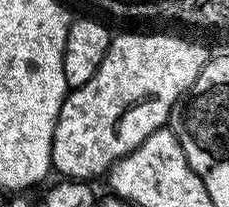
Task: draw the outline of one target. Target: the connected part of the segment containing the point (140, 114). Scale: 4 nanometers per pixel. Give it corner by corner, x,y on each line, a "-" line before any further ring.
114,34
95,77
91,77
87,85
72,88
59,109
51,145
52,170
69,181
93,181
96,175
104,176
114,163
143,145
151,133
168,124
175,101
189,90
210,58
211,52
203,44
180,39
177,35

